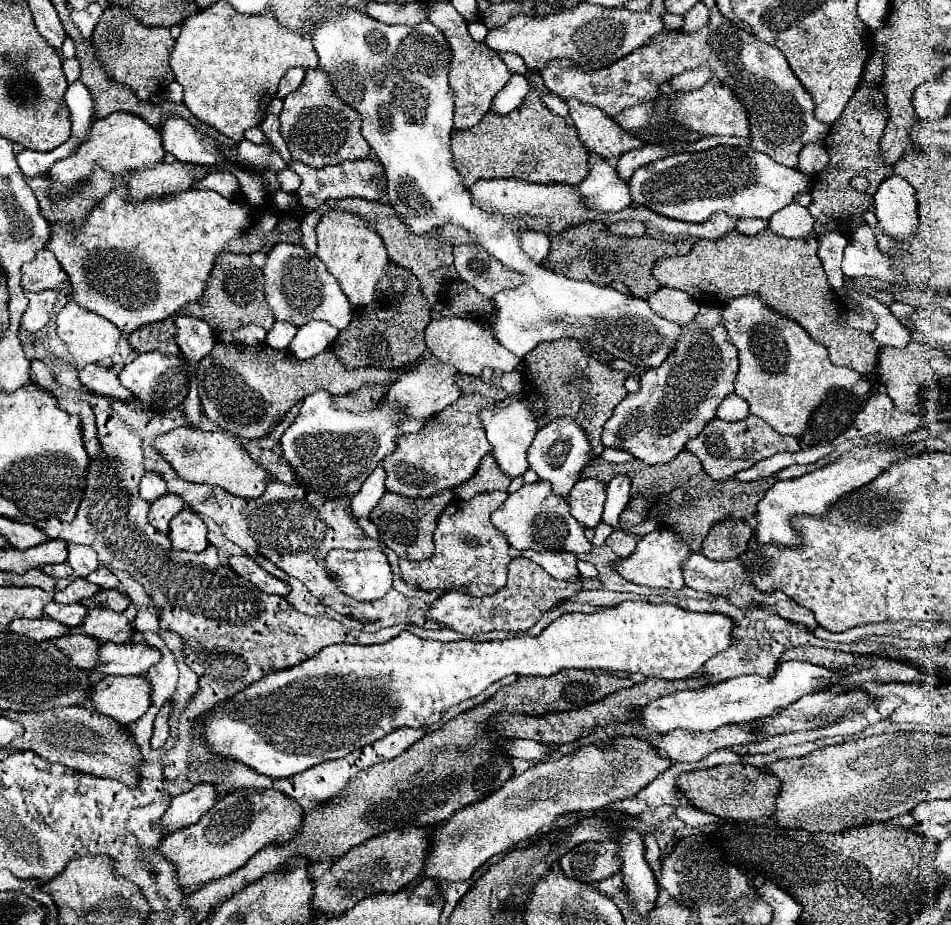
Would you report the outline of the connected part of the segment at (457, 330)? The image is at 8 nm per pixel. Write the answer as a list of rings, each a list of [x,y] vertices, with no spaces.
[[[442,316],[440,320],[432,320],[426,326],[424,342],[426,342],[426,346],[428,346],[428,350],[432,352],[434,358],[454,366],[462,374],[478,376],[482,372],[482,368],[512,372],[520,362],[518,356],[514,356],[512,352],[502,348],[502,344],[498,344],[498,340],[494,340],[494,334],[492,334],[490,326],[482,326],[482,324],[478,324],[474,320],[468,320],[468,318]]]

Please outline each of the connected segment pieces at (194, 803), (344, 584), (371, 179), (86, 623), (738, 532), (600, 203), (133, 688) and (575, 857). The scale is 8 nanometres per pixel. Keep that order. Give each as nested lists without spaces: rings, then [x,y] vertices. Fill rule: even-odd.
[[[196,784],[190,792],[172,798],[166,814],[160,818],[160,830],[170,834],[196,824],[216,804],[216,796],[218,794],[212,784]]]
[[[378,548],[356,550],[356,552],[330,550],[326,560],[324,560],[324,568],[326,568],[328,576],[338,582],[338,588],[346,596],[352,596],[358,602],[378,600],[378,598],[386,596],[386,592],[392,588],[392,568],[390,568],[390,564],[386,560],[386,554],[382,550],[378,550]]]
[[[362,158],[362,160],[356,160],[356,162],[342,162],[342,164],[326,166],[326,168],[320,168],[320,170],[292,160],[288,168],[294,170],[302,178],[302,184],[300,184],[296,194],[298,194],[300,204],[308,210],[316,210],[328,198],[358,196],[358,198],[366,198],[366,200],[380,200],[382,194],[386,194],[386,186],[388,186],[382,162],[372,160],[372,158]]]
[[[102,608],[90,610],[86,614],[86,620],[82,620],[80,628],[86,636],[92,636],[100,642],[114,642],[114,644],[128,642],[134,632],[130,620],[124,614],[102,610]]]
[[[720,520],[702,542],[702,554],[710,560],[732,560],[746,552],[752,528],[744,520]]]
[[[594,158],[590,162],[588,176],[578,184],[578,190],[592,210],[620,212],[632,204],[628,182],[618,176],[616,168],[606,158]]]
[[[106,676],[94,684],[90,702],[96,712],[128,726],[150,706],[152,686],[142,676]]]
[[[612,840],[584,842],[560,858],[560,868],[568,878],[582,882],[600,882],[616,874],[622,866],[618,858],[620,846]]]

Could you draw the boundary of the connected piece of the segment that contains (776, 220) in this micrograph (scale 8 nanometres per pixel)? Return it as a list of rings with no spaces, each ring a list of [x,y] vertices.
[[[792,202],[770,218],[768,228],[784,238],[806,238],[814,234],[814,218],[804,206]]]

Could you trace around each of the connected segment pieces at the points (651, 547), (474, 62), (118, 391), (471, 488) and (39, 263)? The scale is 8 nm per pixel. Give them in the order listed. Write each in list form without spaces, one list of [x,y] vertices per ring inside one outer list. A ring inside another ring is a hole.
[[[654,530],[650,534],[646,534],[644,538],[638,540],[636,544],[636,550],[614,562],[614,570],[634,582],[634,584],[640,584],[640,586],[648,586],[648,588],[666,588],[666,590],[682,590],[684,588],[684,578],[682,578],[682,562],[690,556],[690,550],[686,546],[684,540],[680,540],[680,536],[676,536],[674,532],[670,530]]]
[[[436,2],[434,10],[430,12],[430,22],[446,36],[454,54],[448,74],[450,76],[448,82],[454,94],[454,130],[470,130],[490,110],[492,98],[506,86],[512,74],[498,56],[498,52],[486,48],[486,44],[476,42],[468,34],[466,20],[456,12],[456,8],[450,2]]]
[[[86,366],[86,368],[82,368],[80,374],[78,374],[78,380],[80,380],[80,384],[82,384],[86,390],[90,390],[90,392],[96,394],[96,396],[108,396],[108,398],[112,398],[112,400],[122,400],[122,402],[126,402],[126,400],[132,398],[132,392],[120,386],[116,374],[106,374],[106,370],[100,368],[100,366],[94,366],[94,368],[92,368],[92,366]],[[94,368],[100,370],[100,372],[98,372],[98,380],[90,378],[90,370],[96,372]]]
[[[487,455],[482,459],[476,474],[470,480],[466,480],[462,486],[454,488],[454,494],[460,500],[470,500],[476,494],[482,494],[488,490],[508,490],[510,482],[512,480],[504,476],[492,456]]]
[[[42,248],[32,262],[22,266],[22,282],[20,284],[28,292],[40,292],[46,288],[54,288],[54,290],[62,288],[64,292],[70,292],[70,288],[72,288],[68,274],[62,270],[56,256],[46,248]]]

